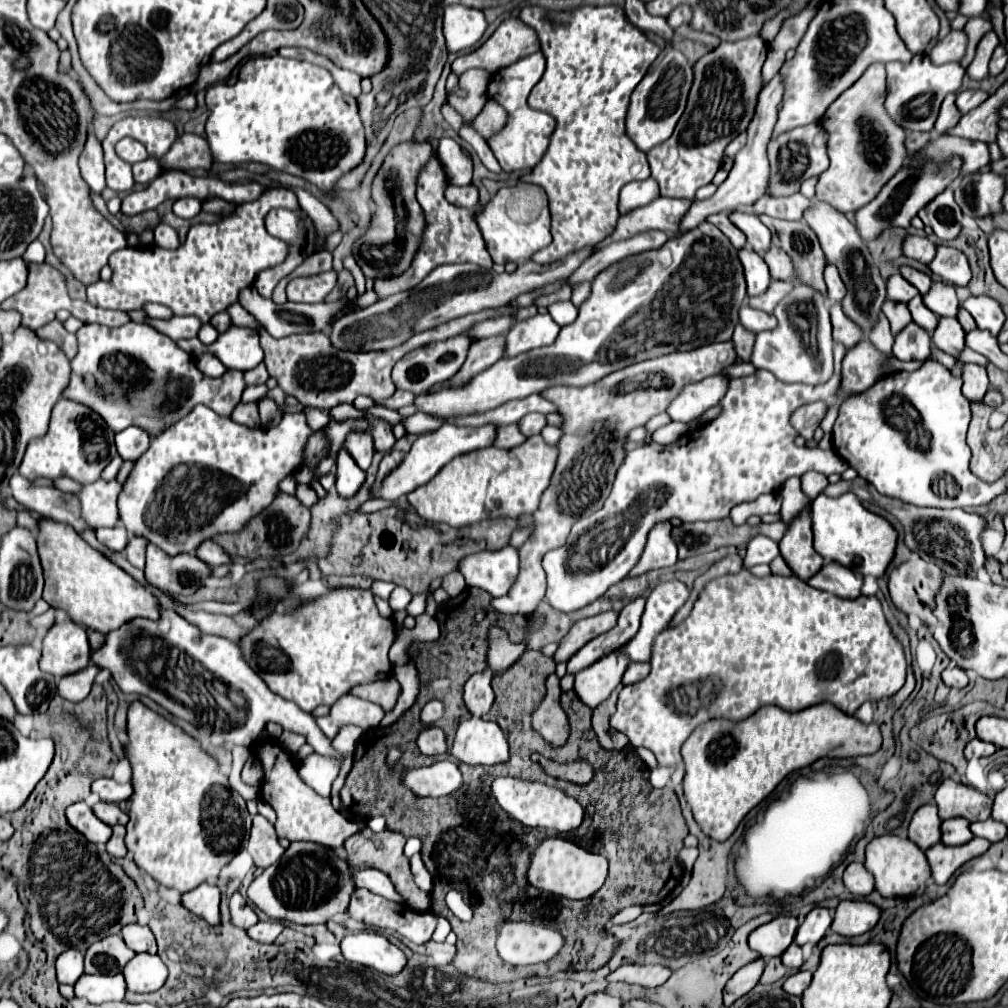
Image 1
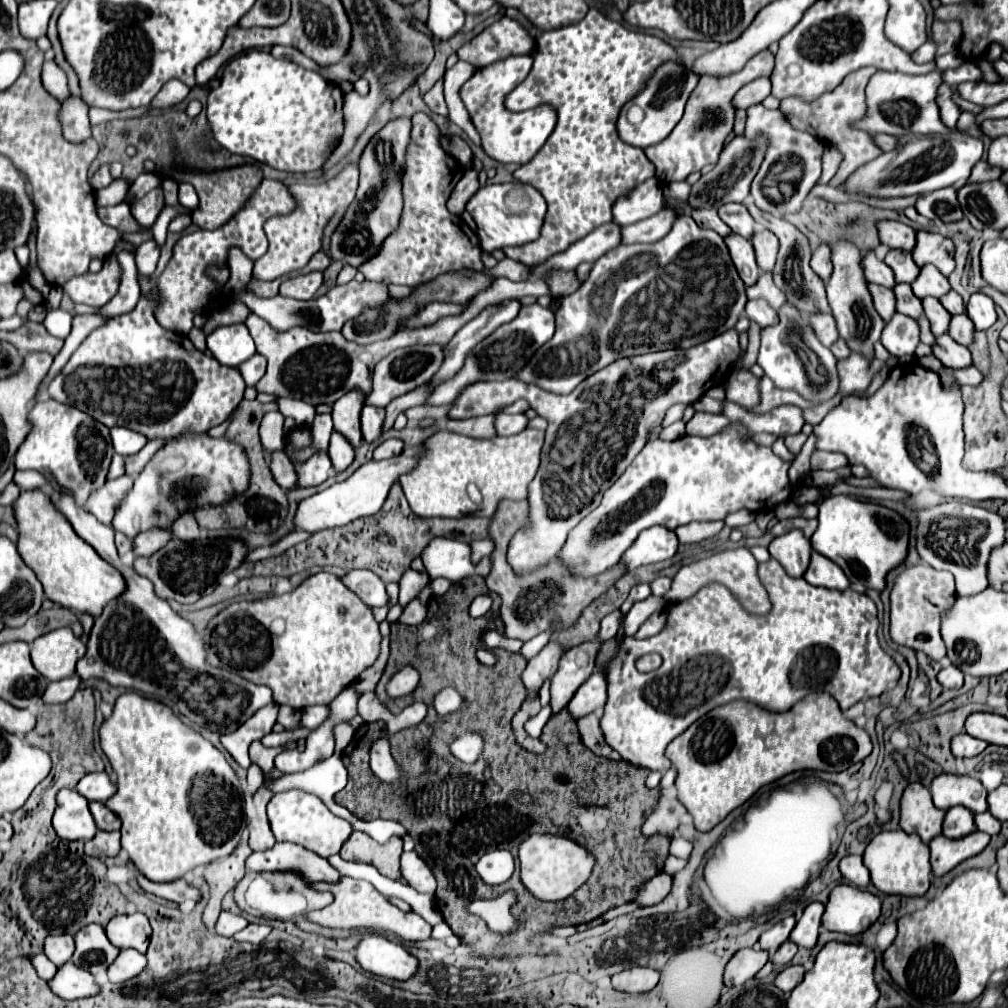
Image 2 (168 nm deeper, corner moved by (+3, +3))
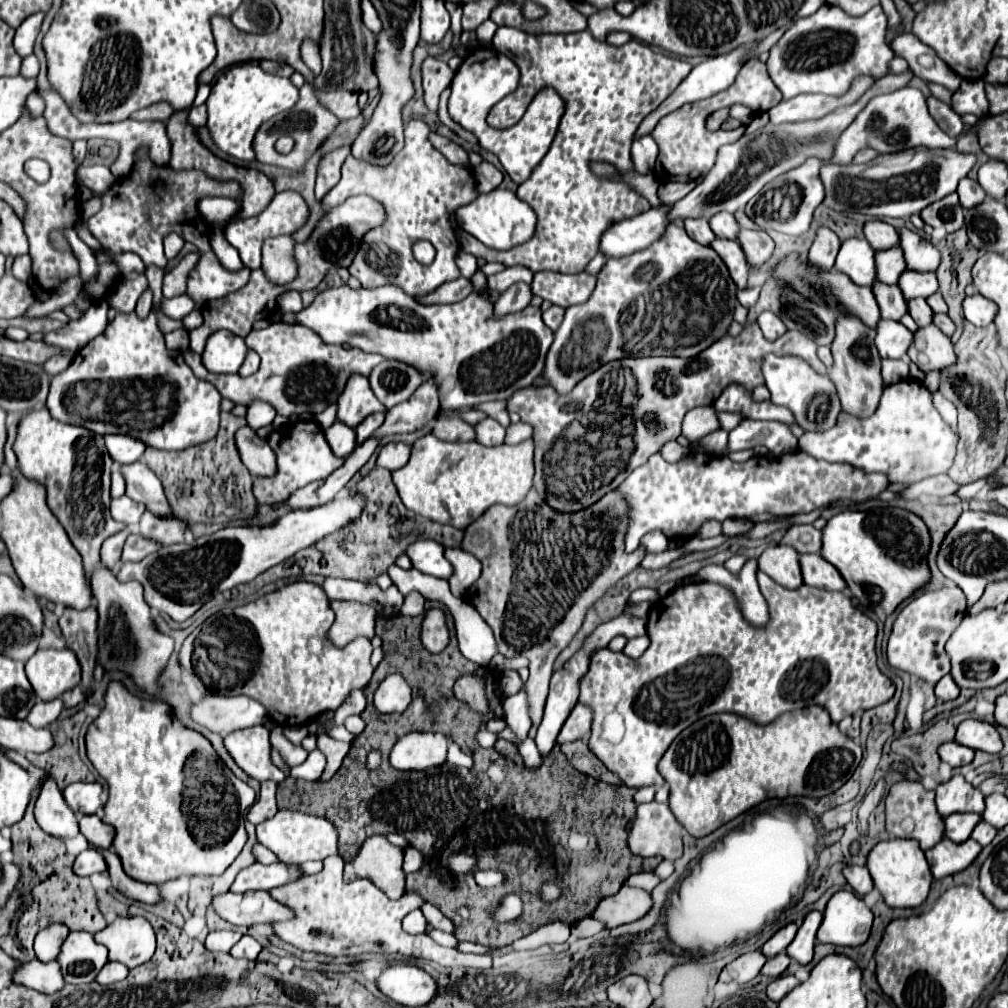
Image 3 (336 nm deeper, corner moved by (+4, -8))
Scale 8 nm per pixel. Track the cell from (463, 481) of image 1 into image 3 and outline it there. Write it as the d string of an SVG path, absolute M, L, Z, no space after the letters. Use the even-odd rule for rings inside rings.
M424 435L412 445L410 461L402 469L392 471L392 479L406 509L436 523L466 529L488 507L496 503L516 505L526 497L534 477L532 453L532 439L518 445L482 447L476 441L448 443L434 435Z

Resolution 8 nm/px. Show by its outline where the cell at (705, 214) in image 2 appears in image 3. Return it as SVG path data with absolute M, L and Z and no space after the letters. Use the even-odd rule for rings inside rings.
M686 219L684 229L686 229L686 233L690 233L690 237L694 241L698 241L702 245L710 245L710 241L716 239L716 235L712 233L706 219Z

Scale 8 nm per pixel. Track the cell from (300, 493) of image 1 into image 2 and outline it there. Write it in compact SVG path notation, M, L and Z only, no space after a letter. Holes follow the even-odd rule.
M273 452L269 458L271 458L269 466L275 476L275 482L279 482L279 486L283 490L297 488L297 472L295 472L295 466L291 464L291 460L285 456L285 452Z

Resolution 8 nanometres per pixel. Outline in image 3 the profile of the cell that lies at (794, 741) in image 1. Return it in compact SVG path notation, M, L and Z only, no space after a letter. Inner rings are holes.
M820 705L790 711L768 725L758 725L734 713L716 713L694 721L668 747L660 759L658 771L670 785L670 811L692 837L704 837L762 803L768 797L812 797L820 799L840 789L854 773L862 759L862 749L850 737L838 731Z

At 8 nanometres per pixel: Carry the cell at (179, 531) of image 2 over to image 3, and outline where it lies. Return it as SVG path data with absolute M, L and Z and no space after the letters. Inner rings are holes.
M142 459L130 465L122 465L120 471L124 475L126 495L130 495L130 499L144 503L146 509L152 513L158 513L158 515L172 513L158 477L148 469L148 465Z

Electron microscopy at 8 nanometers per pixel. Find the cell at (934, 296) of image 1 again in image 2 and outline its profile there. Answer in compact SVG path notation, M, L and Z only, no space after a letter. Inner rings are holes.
M923 266L919 278L911 284L911 288L913 288L915 296L921 298L921 300L927 298L927 296L941 298L951 290L949 280L935 266Z

